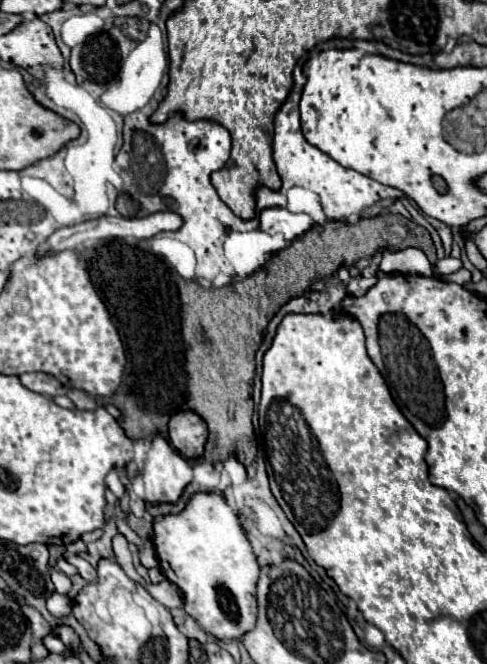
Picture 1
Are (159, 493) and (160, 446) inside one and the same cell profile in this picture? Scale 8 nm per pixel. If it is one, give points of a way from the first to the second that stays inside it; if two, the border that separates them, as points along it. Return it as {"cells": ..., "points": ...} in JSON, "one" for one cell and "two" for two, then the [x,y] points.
{"cells":"one","points":[[152,469]]}

